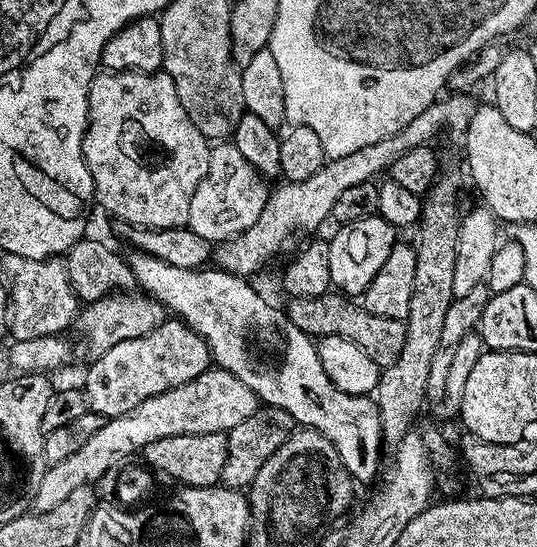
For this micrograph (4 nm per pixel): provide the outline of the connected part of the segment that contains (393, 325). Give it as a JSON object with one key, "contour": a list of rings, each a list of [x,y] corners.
{"contour":[[[328,293],[309,297],[308,299],[291,299],[285,310],[293,325],[312,337],[324,335],[340,335],[345,341],[353,341],[357,349],[365,349],[373,361],[377,361],[380,369],[393,365],[397,361],[397,353],[401,353],[401,345],[407,332],[406,322],[393,317],[377,317],[370,315],[358,302],[352,301],[342,293]]]}

